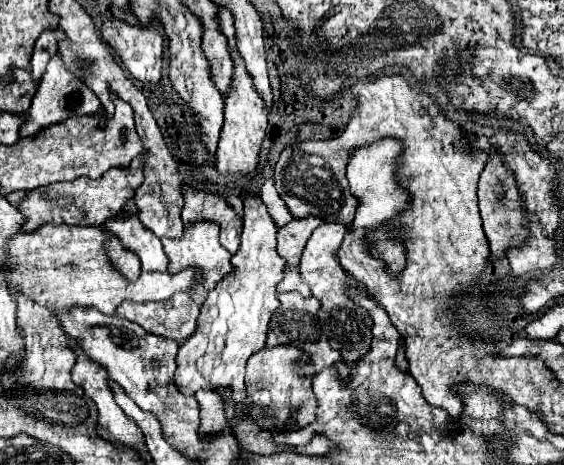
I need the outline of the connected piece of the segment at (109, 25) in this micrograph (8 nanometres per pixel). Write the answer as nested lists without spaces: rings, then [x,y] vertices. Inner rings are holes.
[[[115,17],[107,19],[101,27],[101,35],[105,43],[121,57],[129,75],[141,83],[159,83],[161,65],[163,65],[163,37],[155,27],[133,27]]]

